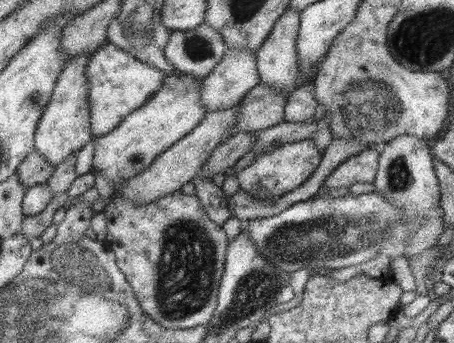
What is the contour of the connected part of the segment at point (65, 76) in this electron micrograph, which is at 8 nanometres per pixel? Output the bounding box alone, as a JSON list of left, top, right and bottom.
[33,50,94,166]

